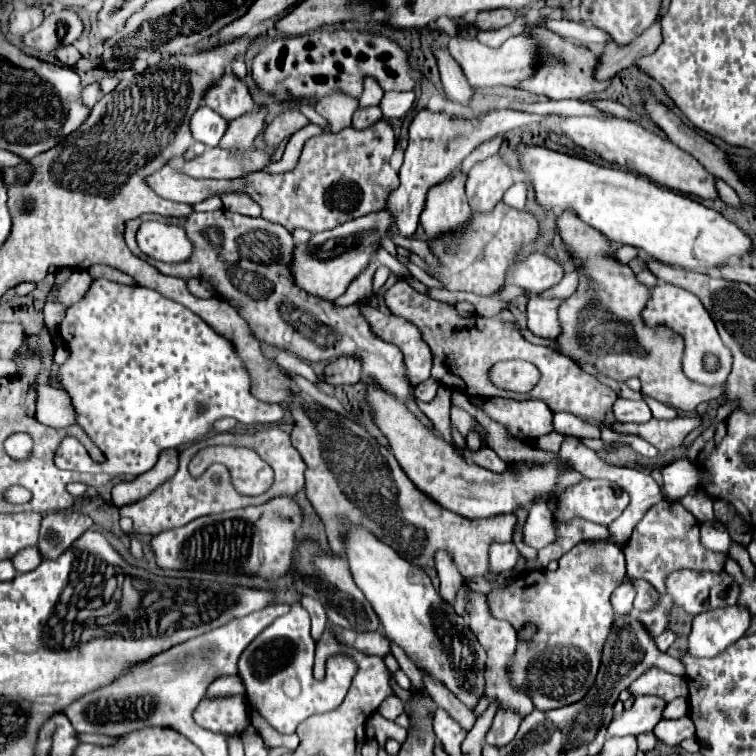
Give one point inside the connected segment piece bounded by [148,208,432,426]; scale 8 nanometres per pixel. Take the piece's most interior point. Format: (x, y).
(243, 258)

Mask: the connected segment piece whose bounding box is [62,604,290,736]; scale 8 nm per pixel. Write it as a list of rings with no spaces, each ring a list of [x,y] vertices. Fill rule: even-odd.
[[[276,604],[268,606],[260,612],[252,612],[244,618],[236,618],[228,624],[224,624],[218,630],[206,632],[202,636],[190,638],[182,644],[176,644],[160,654],[150,656],[148,660],[142,660],[140,664],[134,664],[128,674],[118,676],[114,682],[92,690],[78,700],[74,700],[70,706],[62,710],[66,718],[72,722],[76,732],[94,732],[94,734],[106,734],[106,736],[118,736],[124,732],[140,730],[146,726],[172,726],[176,730],[202,730],[194,718],[192,712],[202,700],[208,684],[224,674],[236,674],[236,660],[240,658],[240,652],[278,616],[286,614],[290,610],[290,604]]]

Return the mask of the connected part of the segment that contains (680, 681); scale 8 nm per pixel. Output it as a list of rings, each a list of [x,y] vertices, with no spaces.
[[[648,670],[644,676],[640,676],[636,682],[630,684],[632,692],[652,692],[658,696],[664,696],[668,702],[674,700],[676,696],[688,696],[688,686],[686,680],[682,676],[674,676],[674,674],[666,674],[662,670]]]

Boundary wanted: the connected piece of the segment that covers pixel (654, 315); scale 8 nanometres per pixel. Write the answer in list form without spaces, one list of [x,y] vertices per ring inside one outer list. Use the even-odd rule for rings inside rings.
[[[658,282],[656,286],[650,288],[650,298],[648,304],[642,310],[642,320],[648,326],[666,326],[672,328],[676,334],[680,334],[684,338],[684,358],[682,358],[682,366],[684,366],[684,374],[704,386],[720,386],[726,382],[730,370],[732,370],[732,352],[722,344],[718,330],[714,326],[714,320],[710,318],[708,310],[702,306],[702,302],[688,290],[682,290],[678,286],[666,284],[666,282]],[[704,354],[716,354],[720,358],[720,368],[716,372],[706,372],[702,366],[702,358]]]

